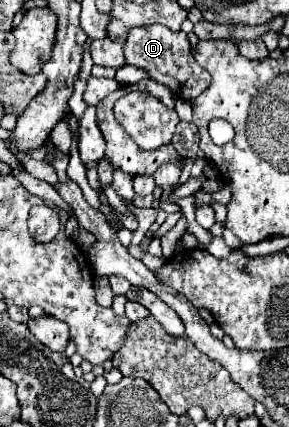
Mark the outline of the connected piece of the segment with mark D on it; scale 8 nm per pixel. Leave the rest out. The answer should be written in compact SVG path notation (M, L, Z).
M165 25L131 29L129 37L125 41L125 59L127 59L127 63L131 63L135 67L145 69L149 79L155 79L161 85L169 87L175 97L185 99L185 101L193 101L195 97L199 97L211 83L209 73L193 59L187 35L183 31L175 33Z

